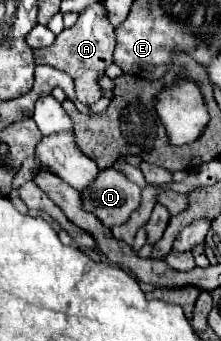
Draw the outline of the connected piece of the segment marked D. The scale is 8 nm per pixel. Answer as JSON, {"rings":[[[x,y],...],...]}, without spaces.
{"rings":[[[114,167],[100,171],[98,177],[80,193],[82,207],[94,213],[106,227],[122,225],[140,203],[142,189],[128,181]]]}

